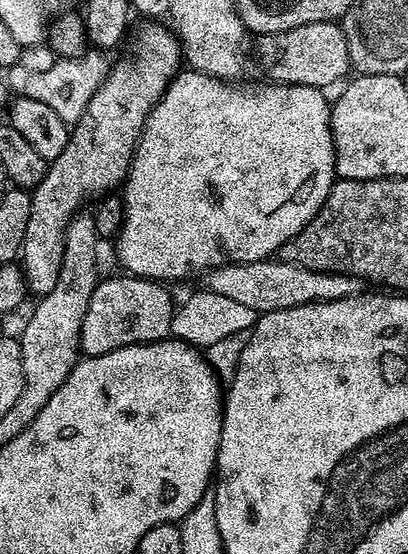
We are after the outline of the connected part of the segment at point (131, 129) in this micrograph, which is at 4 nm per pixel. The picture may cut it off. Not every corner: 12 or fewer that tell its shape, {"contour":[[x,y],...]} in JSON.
{"contour":[[144,22],[31,189],[27,291],[58,282],[66,226],[123,185],[180,41]]}

